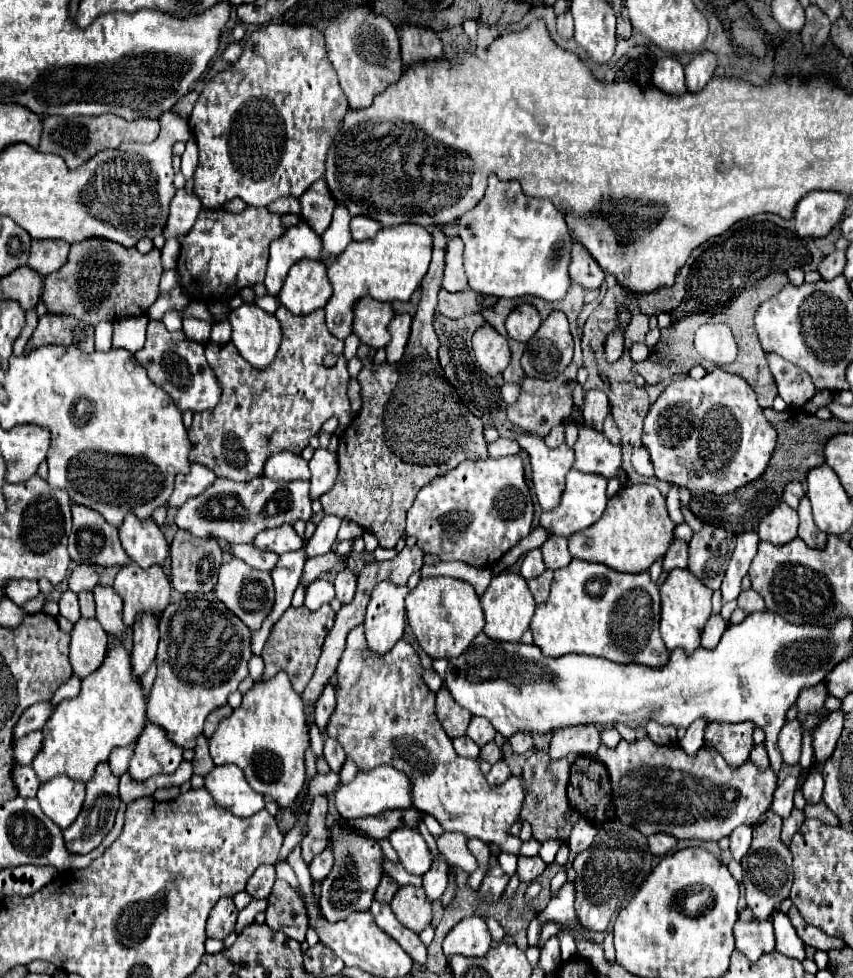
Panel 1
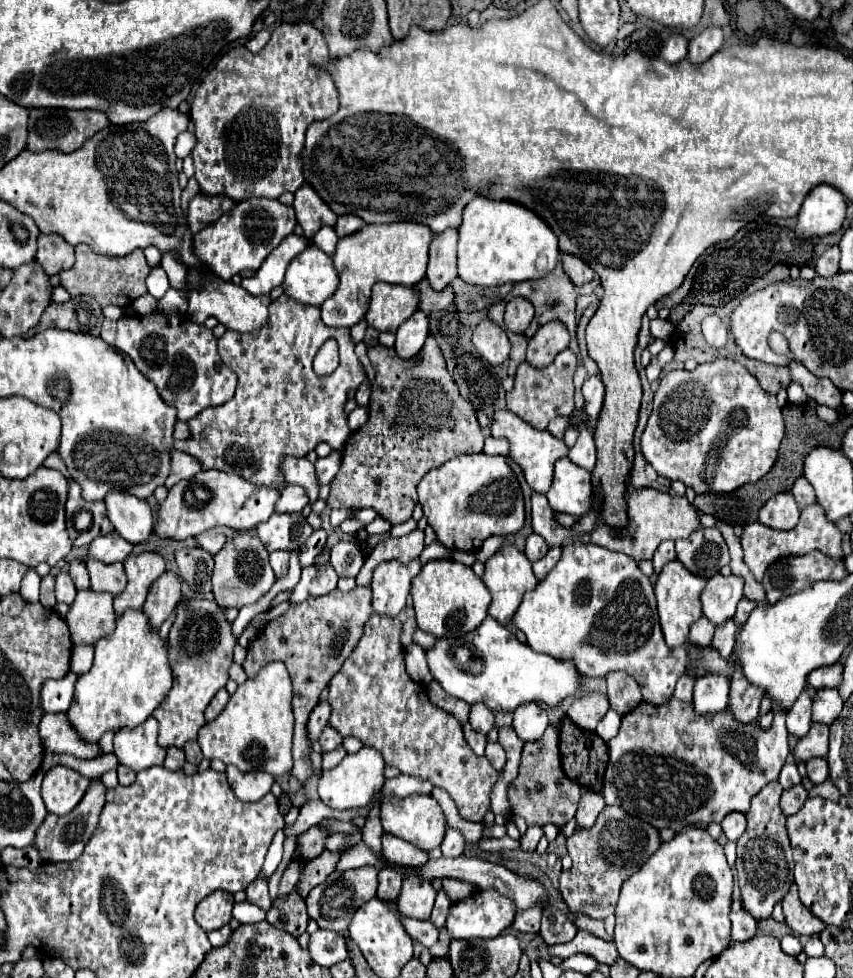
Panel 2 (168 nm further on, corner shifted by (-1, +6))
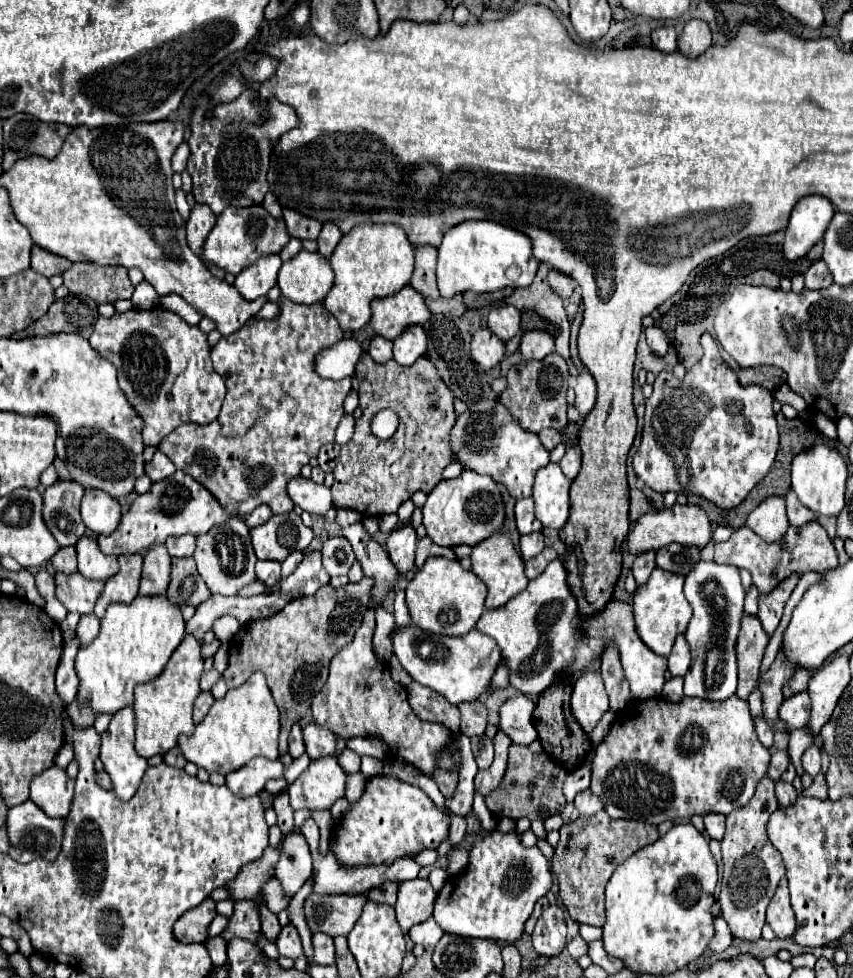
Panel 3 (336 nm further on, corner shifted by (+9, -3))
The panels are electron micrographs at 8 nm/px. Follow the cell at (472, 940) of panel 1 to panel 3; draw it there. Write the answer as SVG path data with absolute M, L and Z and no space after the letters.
M492 831L484 839L474 841L468 867L462 873L452 875L438 893L434 919L444 933L514 943L524 933L524 923L530 917L534 903L548 893L550 885L550 861L538 847L520 847L518 833L504 835Z

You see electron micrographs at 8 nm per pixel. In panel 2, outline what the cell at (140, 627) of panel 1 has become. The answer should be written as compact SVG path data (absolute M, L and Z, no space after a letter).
M166 570L166 574L162 574L162 578L156 578L156 582L150 586L142 610L148 614L150 624L154 628L160 628L180 598L180 576L172 570Z

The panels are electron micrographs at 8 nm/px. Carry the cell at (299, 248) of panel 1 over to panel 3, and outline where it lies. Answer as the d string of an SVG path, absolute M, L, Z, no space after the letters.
M268 255L268 257L260 259L260 261L256 261L252 267L246 267L236 277L234 287L248 301L264 297L276 285L280 267L282 267L280 255Z

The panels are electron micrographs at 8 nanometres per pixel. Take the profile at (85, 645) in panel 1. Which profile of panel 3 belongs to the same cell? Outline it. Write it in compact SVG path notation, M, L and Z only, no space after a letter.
M56 573L56 597L68 609L68 613L88 615L94 613L94 605L104 589L104 583L92 583L80 573L62 575Z

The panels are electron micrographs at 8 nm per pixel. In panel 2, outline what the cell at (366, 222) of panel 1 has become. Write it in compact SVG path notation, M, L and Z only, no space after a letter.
M344 214L344 216L338 216L338 222L334 224L334 230L336 230L338 238L344 238L348 234L354 234L362 226L364 226L362 218L356 218L354 214Z

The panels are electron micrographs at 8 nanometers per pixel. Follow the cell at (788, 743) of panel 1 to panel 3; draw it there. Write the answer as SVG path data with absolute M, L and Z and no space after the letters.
M802 691L800 695L794 695L790 699L784 699L784 703L780 705L778 717L784 723L788 733L794 731L794 729L806 727L804 723L808 723L808 719L810 719L810 697L808 697L808 691Z

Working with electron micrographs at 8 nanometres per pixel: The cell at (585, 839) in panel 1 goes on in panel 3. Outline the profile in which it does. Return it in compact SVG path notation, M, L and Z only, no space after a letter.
M586 789L586 791L580 791L576 795L574 807L580 811L580 815L590 817L590 815L596 815L602 809L602 803L600 803L600 799L596 795L592 795L590 789Z

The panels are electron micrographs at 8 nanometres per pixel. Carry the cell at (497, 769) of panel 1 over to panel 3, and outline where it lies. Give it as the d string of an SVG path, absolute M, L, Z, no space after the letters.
M486 735L470 739L470 741L472 741L472 751L474 751L474 759L478 763L478 769L488 769L492 765L492 759L494 759L492 741Z

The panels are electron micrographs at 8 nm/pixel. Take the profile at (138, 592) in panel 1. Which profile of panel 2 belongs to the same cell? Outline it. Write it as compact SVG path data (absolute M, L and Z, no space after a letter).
M142 552L128 556L124 560L124 568L128 574L128 584L124 592L114 598L116 614L122 614L126 608L142 608L150 584L166 570L166 562L156 552Z

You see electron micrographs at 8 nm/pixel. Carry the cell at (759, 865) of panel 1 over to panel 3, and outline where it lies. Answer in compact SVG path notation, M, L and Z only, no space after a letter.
M764 777L758 783L756 795L750 799L750 803L726 817L726 835L722 839L724 875L718 901L722 907L722 917L730 925L732 935L746 941L760 939L760 931L766 923L766 909L780 879L786 875L782 855L776 851L776 847L772 847L766 835L766 823L776 809L778 805L774 797L774 781L770 777Z

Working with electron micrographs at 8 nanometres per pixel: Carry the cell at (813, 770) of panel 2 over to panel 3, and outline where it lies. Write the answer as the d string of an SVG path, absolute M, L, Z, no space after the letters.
M818 745L804 751L802 767L804 767L804 773L808 773L812 777L816 777L820 773L820 749L818 749Z

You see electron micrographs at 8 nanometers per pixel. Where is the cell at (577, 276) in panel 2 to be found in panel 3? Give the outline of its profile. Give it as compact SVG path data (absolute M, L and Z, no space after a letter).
M550 271L550 275L548 275L548 283L550 283L550 287L562 297L562 299L568 299L570 295L572 295L572 291L574 291L574 279L572 277L568 277L568 275L564 275L564 273L560 273L560 271Z

